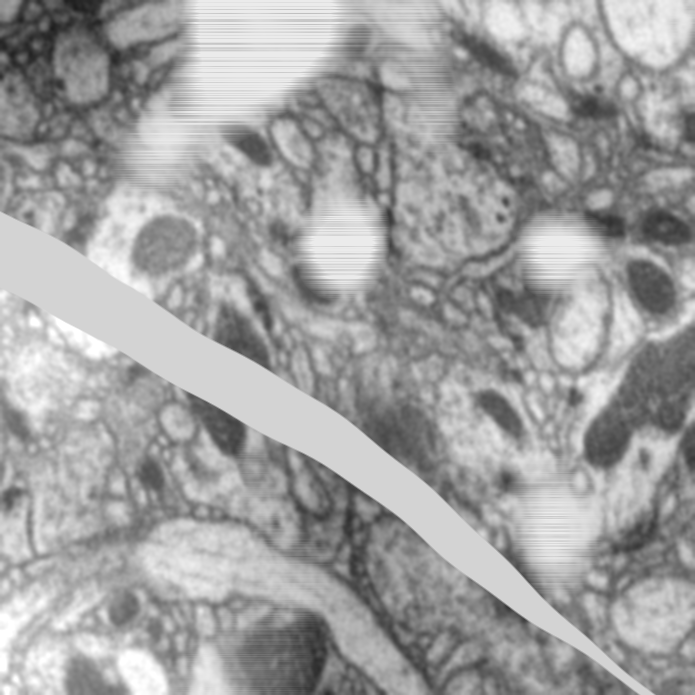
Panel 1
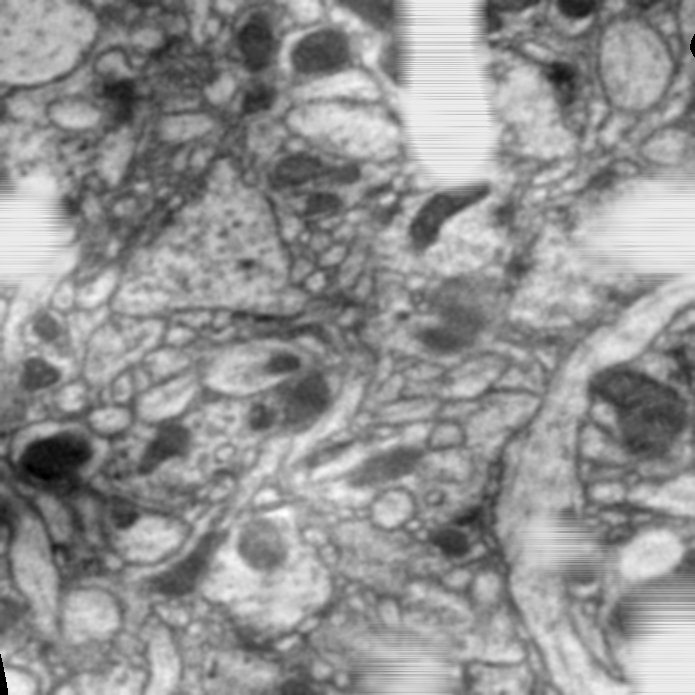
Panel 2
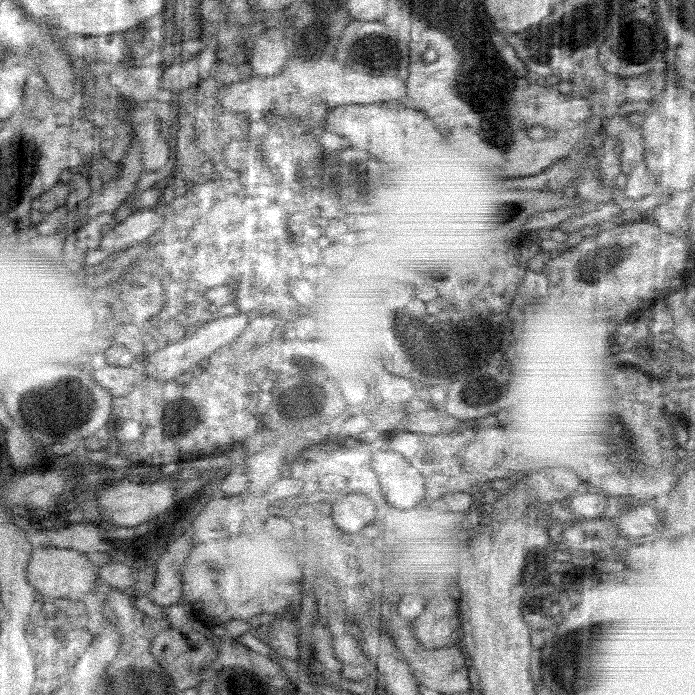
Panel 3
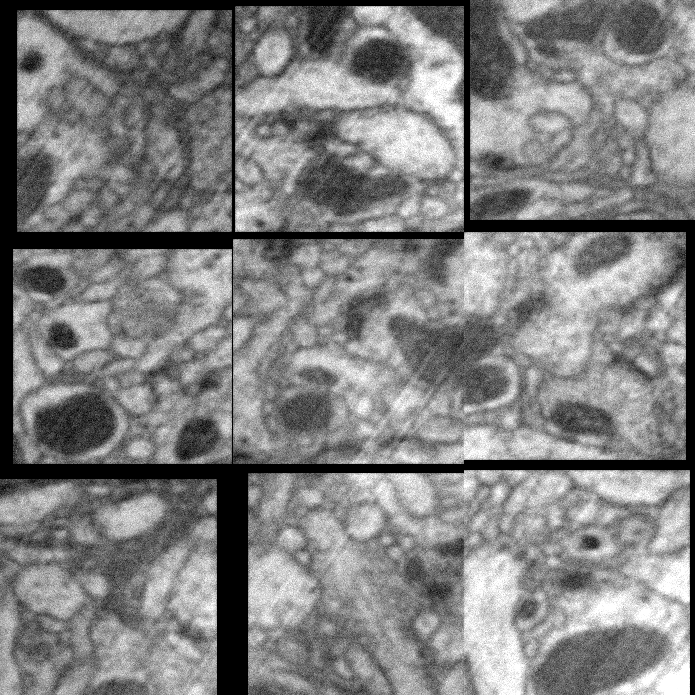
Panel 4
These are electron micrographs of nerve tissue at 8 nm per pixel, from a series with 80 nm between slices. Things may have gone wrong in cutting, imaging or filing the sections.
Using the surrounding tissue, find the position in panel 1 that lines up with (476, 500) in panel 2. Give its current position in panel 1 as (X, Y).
(190, 498)

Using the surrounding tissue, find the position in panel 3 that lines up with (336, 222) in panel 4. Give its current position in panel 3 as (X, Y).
(333, 217)

